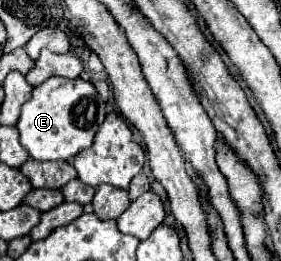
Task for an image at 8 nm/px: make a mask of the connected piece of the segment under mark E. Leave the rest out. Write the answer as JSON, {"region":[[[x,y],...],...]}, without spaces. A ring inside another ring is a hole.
{"region":[[[50,77],[42,85],[34,87],[32,99],[22,107],[22,115],[16,123],[20,131],[20,143],[36,161],[68,161],[82,149],[88,149],[102,121],[106,119],[106,103],[90,81]]]}

